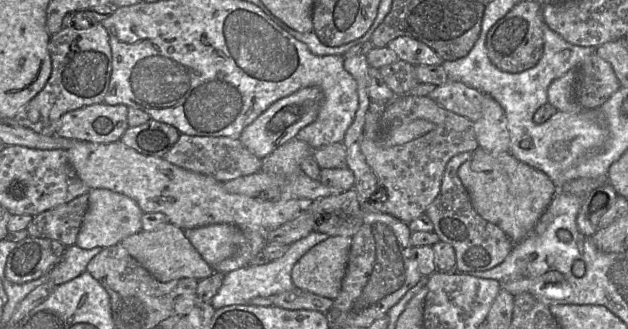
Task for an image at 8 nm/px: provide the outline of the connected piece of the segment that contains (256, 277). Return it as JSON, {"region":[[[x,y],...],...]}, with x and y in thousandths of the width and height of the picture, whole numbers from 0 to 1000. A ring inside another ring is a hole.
{"region":[[[495,705],[490,717],[459,745],[455,769],[425,802],[400,809],[393,805],[382,818],[363,827],[357,836],[354,869],[347,891],[339,903],[334,927],[344,942],[371,927],[393,927],[396,915],[409,903],[432,903],[451,888],[459,888],[470,875],[463,827],[468,805],[486,775],[497,751],[524,723],[522,711]]]}

